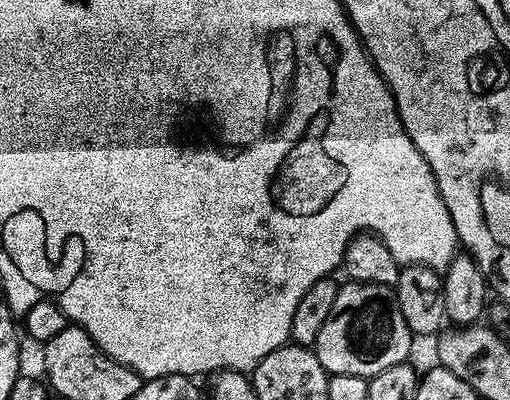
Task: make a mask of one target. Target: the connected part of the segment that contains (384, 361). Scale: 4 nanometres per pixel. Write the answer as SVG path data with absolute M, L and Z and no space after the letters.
M348 281L340 285L333 312L329 312L329 320L325 320L321 332L317 332L313 349L328 375L361 376L370 380L374 374L385 372L385 368L404 365L411 341L411 329L405 324L405 316L401 316L392 287Z

